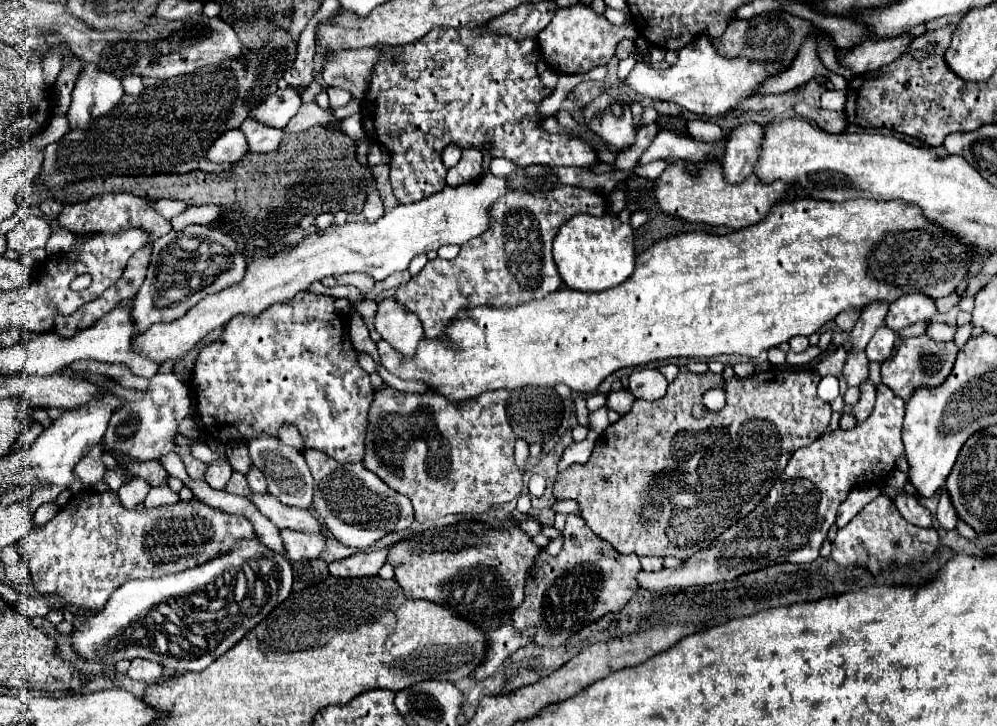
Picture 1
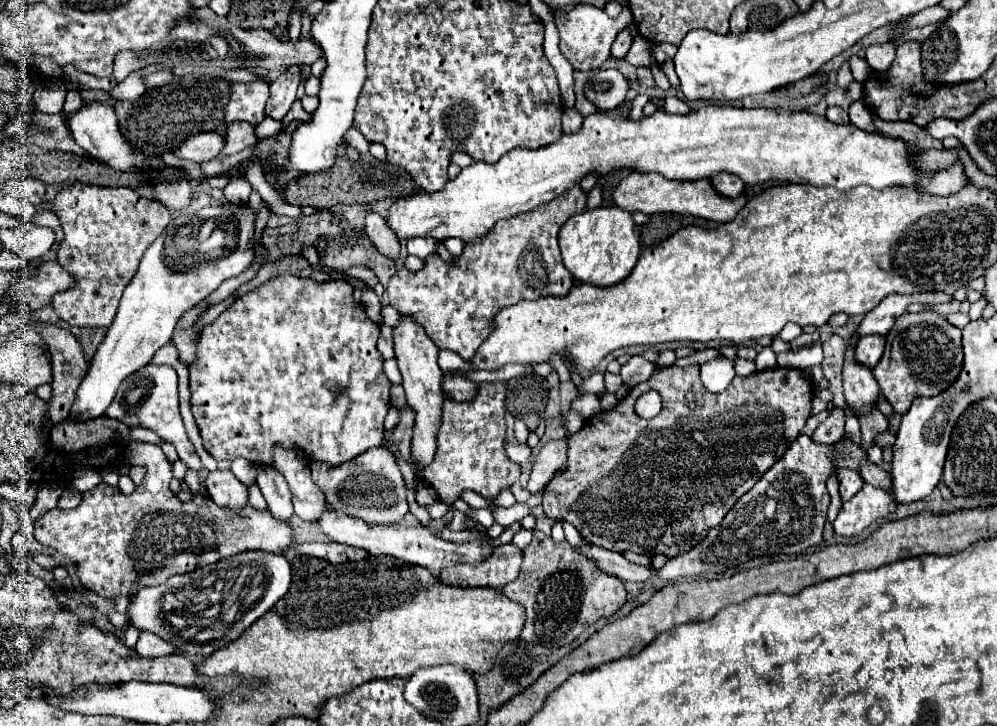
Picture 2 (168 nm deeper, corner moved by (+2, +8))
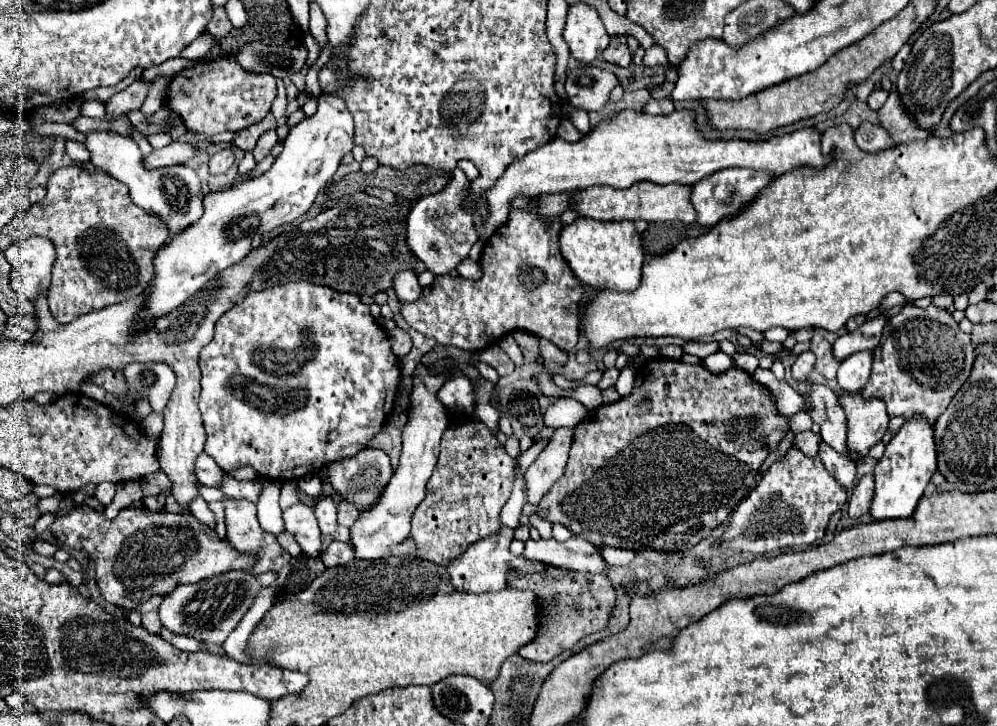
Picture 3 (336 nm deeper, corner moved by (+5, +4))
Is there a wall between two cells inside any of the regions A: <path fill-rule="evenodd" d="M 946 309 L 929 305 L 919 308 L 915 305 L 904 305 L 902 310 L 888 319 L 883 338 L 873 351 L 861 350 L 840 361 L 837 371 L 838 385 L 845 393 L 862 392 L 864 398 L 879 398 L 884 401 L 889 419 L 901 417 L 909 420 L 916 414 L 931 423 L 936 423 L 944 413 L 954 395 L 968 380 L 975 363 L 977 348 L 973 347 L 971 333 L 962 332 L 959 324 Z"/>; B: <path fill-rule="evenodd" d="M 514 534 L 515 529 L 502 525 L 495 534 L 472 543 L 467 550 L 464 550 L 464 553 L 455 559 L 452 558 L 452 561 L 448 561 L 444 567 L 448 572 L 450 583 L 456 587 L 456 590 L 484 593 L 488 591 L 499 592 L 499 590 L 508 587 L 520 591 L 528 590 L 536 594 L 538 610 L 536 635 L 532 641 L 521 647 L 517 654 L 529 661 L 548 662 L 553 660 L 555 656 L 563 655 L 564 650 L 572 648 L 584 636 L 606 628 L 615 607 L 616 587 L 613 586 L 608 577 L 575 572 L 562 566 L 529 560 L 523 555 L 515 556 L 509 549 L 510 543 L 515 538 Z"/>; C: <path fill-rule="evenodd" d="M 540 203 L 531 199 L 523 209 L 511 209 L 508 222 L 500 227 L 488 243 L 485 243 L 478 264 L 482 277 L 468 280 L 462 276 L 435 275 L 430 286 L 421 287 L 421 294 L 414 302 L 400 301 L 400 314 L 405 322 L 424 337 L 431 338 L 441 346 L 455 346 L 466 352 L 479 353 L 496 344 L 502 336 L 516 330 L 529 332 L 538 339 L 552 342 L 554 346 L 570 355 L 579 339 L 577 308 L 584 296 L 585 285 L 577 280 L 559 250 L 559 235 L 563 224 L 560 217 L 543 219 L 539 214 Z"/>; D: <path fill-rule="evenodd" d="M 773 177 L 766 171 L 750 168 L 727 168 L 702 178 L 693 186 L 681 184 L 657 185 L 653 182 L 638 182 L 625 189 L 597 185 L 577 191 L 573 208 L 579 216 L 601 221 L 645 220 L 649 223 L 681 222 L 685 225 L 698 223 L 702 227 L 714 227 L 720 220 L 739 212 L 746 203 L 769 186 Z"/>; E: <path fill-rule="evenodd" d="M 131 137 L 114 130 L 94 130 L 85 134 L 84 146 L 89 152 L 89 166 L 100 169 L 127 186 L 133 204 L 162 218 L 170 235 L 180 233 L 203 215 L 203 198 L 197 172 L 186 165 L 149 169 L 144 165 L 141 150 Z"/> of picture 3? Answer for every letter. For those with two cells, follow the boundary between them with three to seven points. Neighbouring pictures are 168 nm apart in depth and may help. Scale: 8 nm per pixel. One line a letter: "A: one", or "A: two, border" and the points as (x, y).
A: two, border (873, 351), (870, 375), (860, 390)
B: two, border (545, 563), (545, 567), (538, 572), (517, 572), (511, 570), (506, 575), (507, 586)
C: one
D: two, border (691, 186), (690, 200), (697, 222)
E: one

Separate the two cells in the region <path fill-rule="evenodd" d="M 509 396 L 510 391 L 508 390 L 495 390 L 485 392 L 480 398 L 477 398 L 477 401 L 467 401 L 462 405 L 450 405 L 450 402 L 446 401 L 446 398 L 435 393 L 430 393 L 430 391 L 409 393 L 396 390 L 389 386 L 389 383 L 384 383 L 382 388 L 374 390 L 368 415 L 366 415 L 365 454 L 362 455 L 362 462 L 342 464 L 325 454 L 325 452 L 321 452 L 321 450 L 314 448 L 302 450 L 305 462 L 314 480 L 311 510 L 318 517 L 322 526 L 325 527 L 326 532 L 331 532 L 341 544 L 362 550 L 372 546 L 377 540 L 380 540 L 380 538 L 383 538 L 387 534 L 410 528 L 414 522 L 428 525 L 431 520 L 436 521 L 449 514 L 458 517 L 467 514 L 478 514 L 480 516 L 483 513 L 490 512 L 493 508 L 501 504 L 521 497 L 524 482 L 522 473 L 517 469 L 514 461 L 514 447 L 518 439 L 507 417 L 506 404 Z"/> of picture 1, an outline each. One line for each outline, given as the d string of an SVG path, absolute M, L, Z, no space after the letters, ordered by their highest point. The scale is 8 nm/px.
M384 383L382 388L374 390L373 399L370 403L368 415L366 415L366 433L365 433L365 454L362 455L362 464L365 465L366 470L373 471L378 478L389 486L389 489L407 496L414 510L414 521L428 525L430 521L436 521L444 516L453 515L462 517L467 514L478 514L490 512L493 508L501 504L511 502L514 498L522 496L523 477L522 473L515 466L514 461L514 447L517 436L514 434L510 422L507 417L506 404L509 399L510 391L495 390L485 392L477 401L467 401L462 405L450 405L446 398L439 396L430 391L422 393L409 393L405 391L396 390L389 386L389 383Z
M306 448L302 453L314 480L311 510L326 532L331 532L341 544L362 550L387 534L410 528L415 522L409 498L389 489L362 462L342 464L314 448Z

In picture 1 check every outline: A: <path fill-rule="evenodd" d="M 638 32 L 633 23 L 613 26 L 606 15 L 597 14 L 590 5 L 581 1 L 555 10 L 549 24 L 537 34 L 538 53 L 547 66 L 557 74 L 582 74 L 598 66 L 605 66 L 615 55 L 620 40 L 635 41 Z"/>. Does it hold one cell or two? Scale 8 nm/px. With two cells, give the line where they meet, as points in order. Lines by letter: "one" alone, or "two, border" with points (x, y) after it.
A: one

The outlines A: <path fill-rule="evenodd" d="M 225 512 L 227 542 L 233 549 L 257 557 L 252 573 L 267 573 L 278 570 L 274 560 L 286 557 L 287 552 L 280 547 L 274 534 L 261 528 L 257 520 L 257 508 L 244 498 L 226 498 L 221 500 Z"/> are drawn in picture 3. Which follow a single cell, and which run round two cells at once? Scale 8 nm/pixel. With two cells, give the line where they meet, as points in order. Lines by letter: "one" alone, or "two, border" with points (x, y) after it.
A: one

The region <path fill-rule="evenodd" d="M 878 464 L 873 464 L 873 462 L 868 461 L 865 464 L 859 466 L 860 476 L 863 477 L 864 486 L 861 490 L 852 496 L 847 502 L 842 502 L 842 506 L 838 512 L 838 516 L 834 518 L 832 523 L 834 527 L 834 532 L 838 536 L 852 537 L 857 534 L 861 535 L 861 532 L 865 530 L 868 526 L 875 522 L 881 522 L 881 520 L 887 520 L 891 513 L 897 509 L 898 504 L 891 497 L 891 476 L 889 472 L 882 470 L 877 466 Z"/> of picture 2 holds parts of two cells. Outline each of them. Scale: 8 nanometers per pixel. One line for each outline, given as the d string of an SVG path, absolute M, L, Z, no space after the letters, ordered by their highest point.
M871 461L865 462L865 464L861 464L861 466L859 466L860 476L863 477L864 483L869 483L872 486L886 490L886 492L890 492L890 473L882 470L882 468L879 468L877 465L878 464L873 464Z
M864 483L855 496L847 502L842 502L838 516L832 523L834 532L842 537L861 535L861 532L871 524L887 520L897 506L890 492Z

